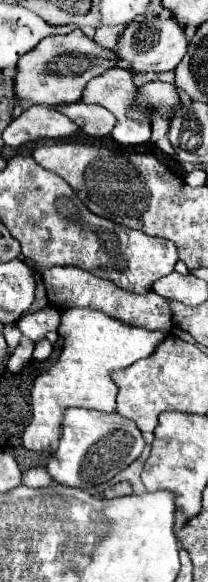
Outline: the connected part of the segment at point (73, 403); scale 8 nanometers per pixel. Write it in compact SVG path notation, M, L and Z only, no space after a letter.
M87 307L63 311L59 333L65 339L65 349L61 351L59 361L35 379L31 391L33 419L23 433L23 445L31 451L55 453L59 445L63 411L67 407L95 407L97 411L115 411L117 387L111 379L111 373L127 369L135 361L149 357L167 335L165 331L129 327L105 313L91 311Z

